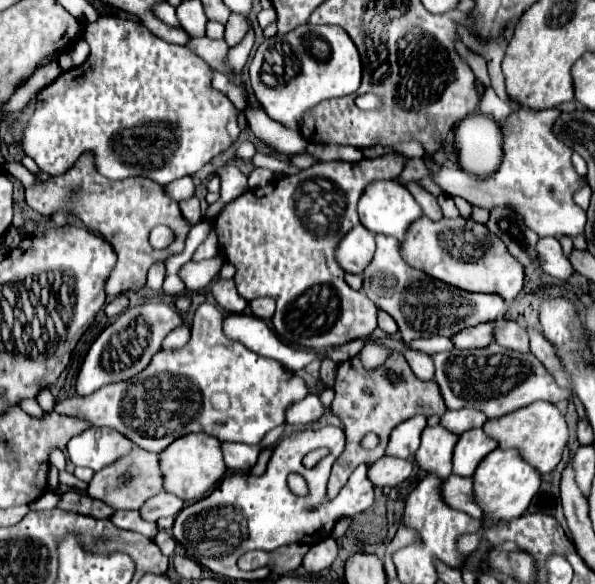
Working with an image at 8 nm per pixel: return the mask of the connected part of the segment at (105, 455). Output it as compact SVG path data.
M88 428L68 442L68 454L74 466L88 466L94 472L114 464L128 454L134 444L112 428Z

